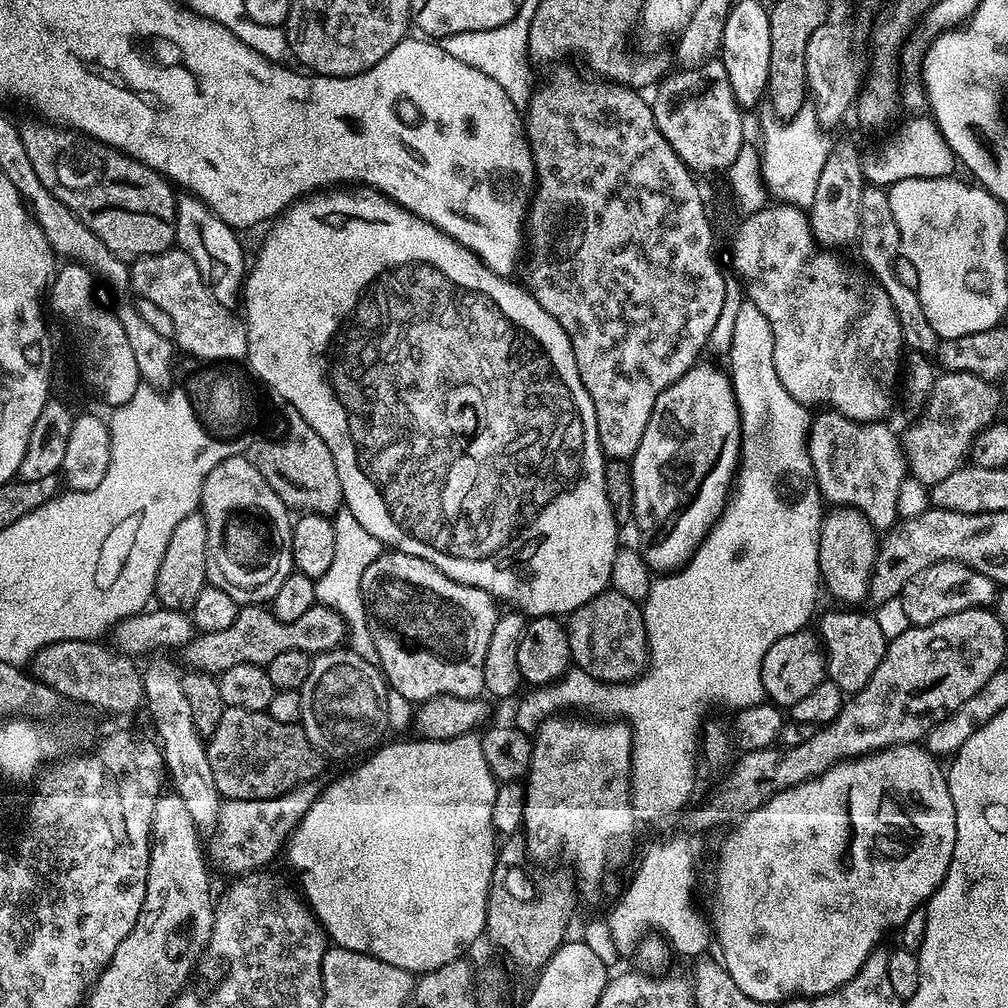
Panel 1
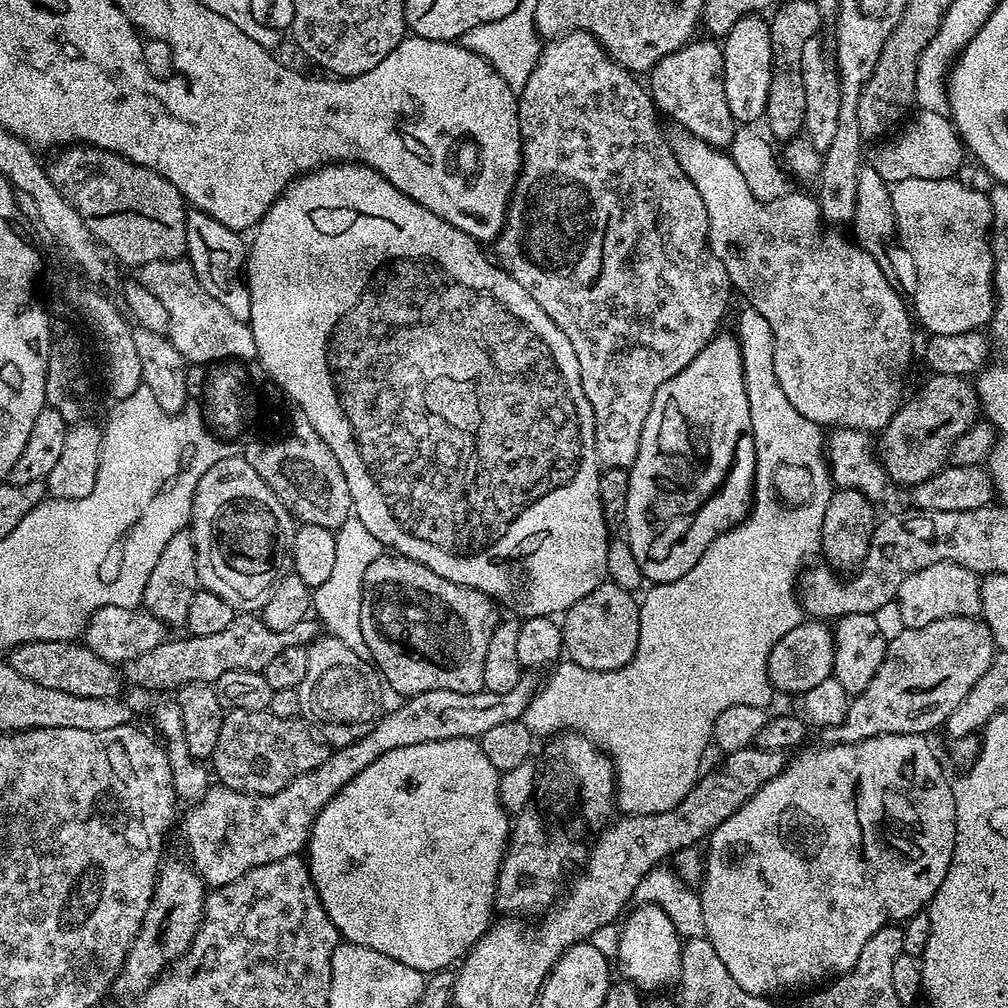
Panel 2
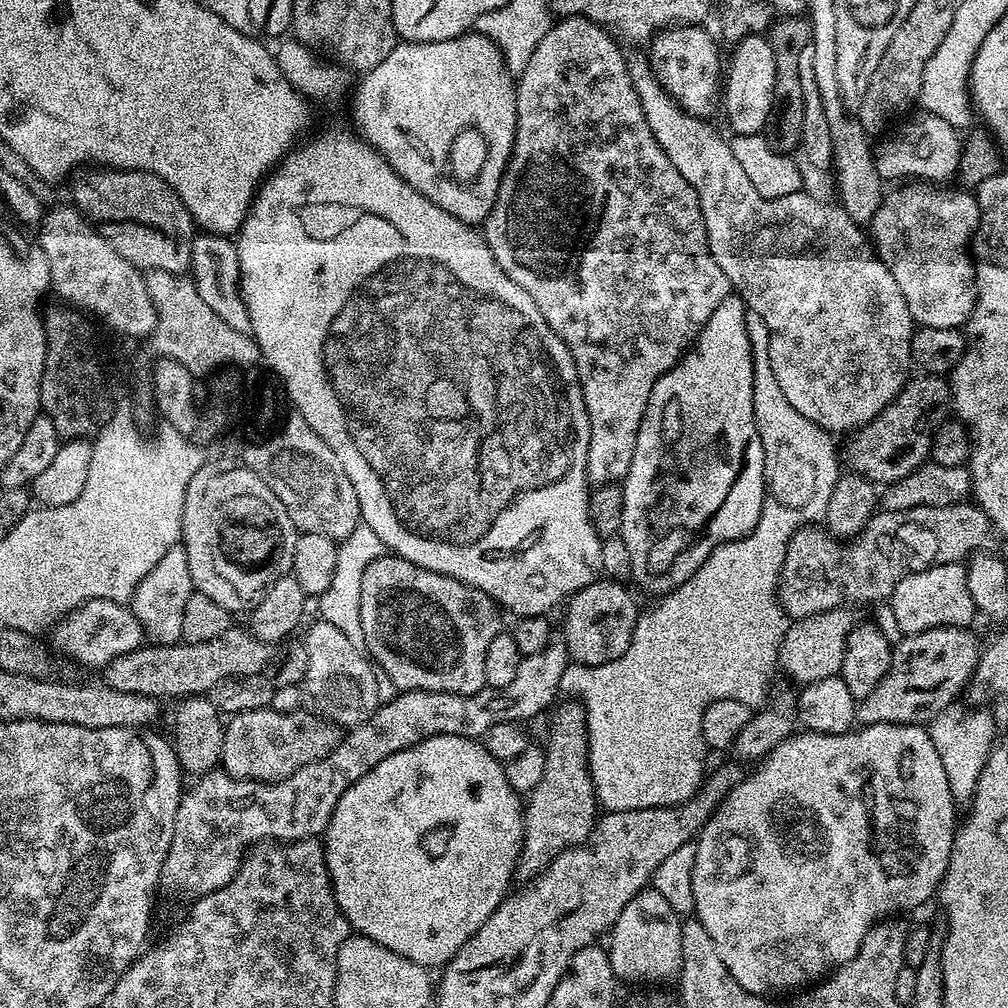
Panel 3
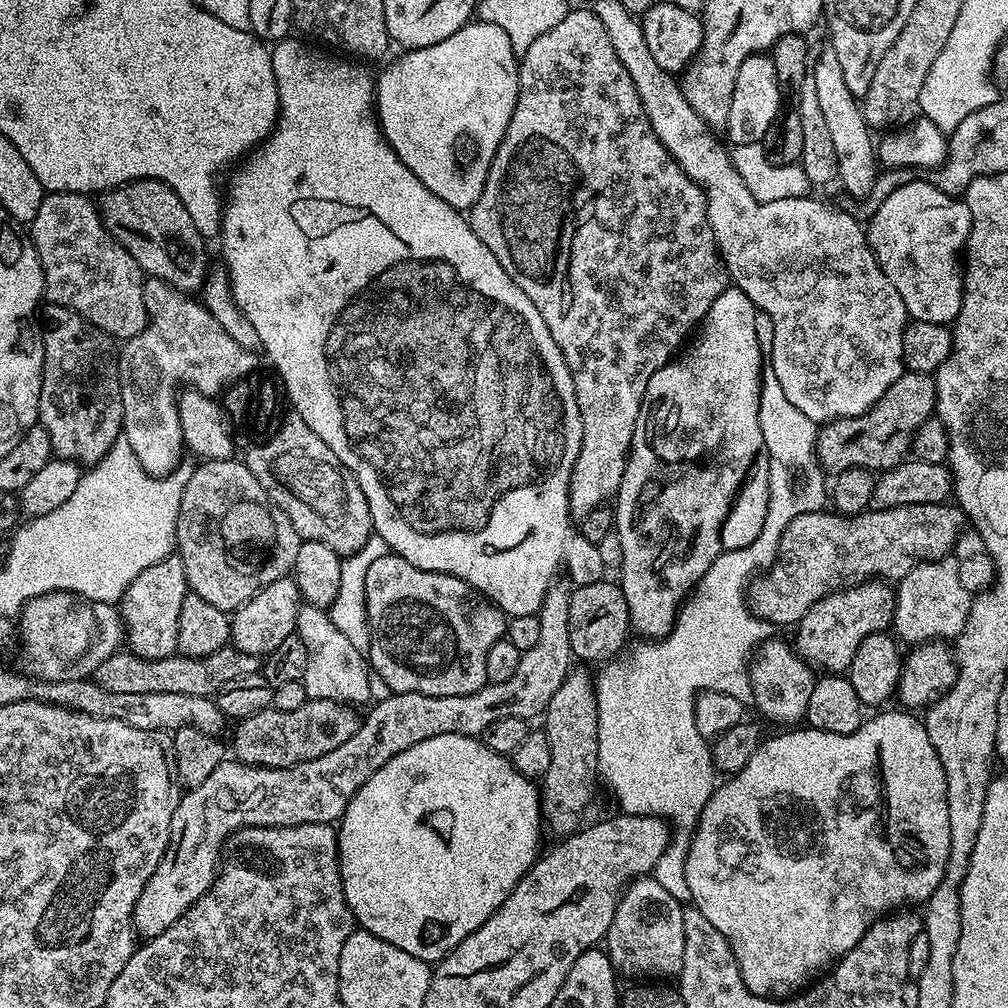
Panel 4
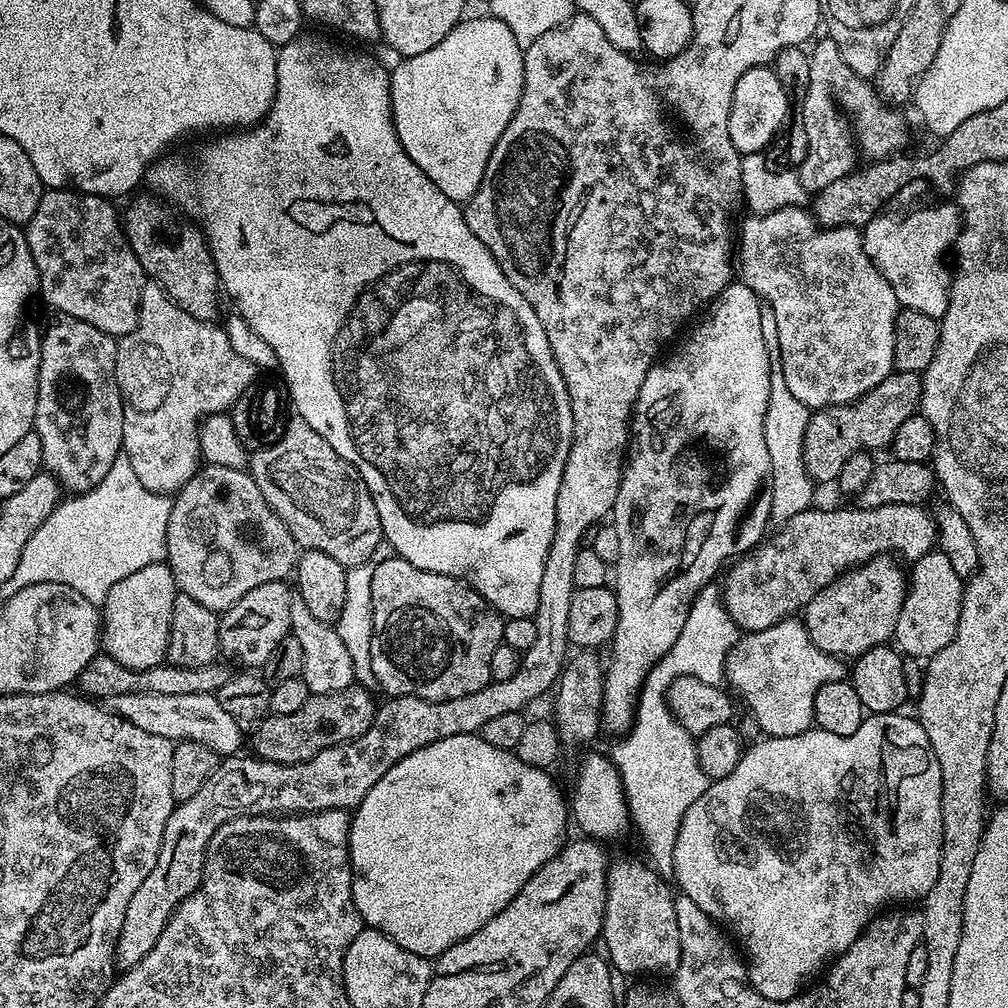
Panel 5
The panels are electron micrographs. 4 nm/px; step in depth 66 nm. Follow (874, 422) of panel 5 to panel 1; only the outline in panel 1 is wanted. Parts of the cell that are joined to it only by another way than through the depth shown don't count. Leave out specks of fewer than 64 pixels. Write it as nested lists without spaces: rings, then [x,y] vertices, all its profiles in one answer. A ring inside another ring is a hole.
[[[941,371],[920,416],[902,432],[904,458],[908,461],[911,479],[931,486],[954,474],[958,461],[969,459],[974,438],[997,419],[1000,412],[1000,392],[995,383],[969,372]]]

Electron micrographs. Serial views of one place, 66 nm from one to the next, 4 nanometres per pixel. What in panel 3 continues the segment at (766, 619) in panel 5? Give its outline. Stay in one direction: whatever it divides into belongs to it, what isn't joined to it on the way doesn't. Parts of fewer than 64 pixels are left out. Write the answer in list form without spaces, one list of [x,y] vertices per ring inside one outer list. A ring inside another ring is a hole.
[[[961,502],[950,506],[918,506],[914,510],[897,512],[880,510],[868,519],[862,531],[847,542],[823,527],[805,526],[794,533],[786,546],[786,558],[780,571],[778,599],[784,613],[792,620],[801,620],[835,608],[872,604],[875,600],[887,601],[894,586],[898,586],[902,578],[936,564],[959,564],[967,561],[973,554],[989,547],[988,539],[991,536],[994,536],[992,523],[975,502]]]

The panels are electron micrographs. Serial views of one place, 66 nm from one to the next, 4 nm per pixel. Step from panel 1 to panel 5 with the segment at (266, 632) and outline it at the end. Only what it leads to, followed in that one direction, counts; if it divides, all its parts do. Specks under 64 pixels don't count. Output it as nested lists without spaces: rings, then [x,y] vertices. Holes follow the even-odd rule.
[[[97,654],[82,670],[78,688],[83,695],[97,701],[107,702],[110,698],[118,698],[118,694],[214,694],[230,675],[229,665],[224,662],[207,664],[201,668],[179,668],[170,663],[162,663],[150,670],[134,670],[130,666],[122,666],[122,662],[114,662],[106,654]]]

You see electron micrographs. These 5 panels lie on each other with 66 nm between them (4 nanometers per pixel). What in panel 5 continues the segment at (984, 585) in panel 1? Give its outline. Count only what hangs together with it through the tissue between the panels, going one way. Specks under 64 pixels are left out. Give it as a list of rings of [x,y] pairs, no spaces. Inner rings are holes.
[[[938,550],[922,554],[922,558],[911,561],[908,593],[902,602],[902,614],[898,614],[894,637],[895,647],[905,657],[937,656],[952,641],[954,630],[958,630],[958,618],[962,614],[964,586],[965,581],[954,571],[950,558]]]

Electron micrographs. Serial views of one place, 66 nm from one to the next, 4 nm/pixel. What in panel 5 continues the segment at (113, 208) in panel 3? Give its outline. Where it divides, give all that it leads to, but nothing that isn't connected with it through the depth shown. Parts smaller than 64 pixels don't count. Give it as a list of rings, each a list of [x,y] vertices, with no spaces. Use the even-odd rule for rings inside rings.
[[[133,195],[127,201],[128,209],[122,212],[122,227],[130,250],[134,250],[145,277],[163,290],[179,308],[186,310],[186,314],[199,320],[215,321],[220,312],[222,292],[216,263],[203,231],[187,219],[179,220],[163,199],[147,195]]]

